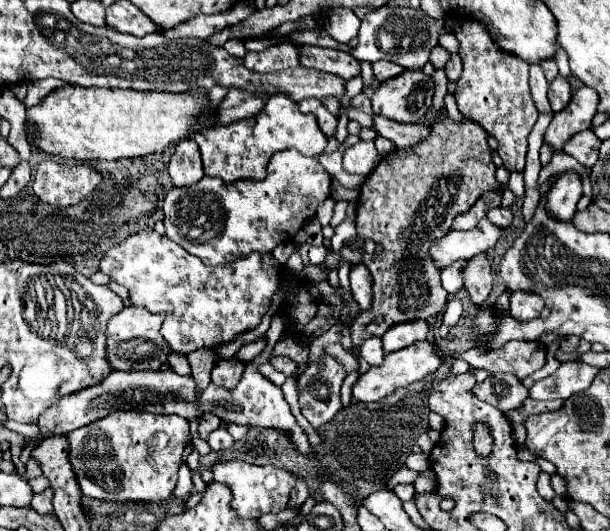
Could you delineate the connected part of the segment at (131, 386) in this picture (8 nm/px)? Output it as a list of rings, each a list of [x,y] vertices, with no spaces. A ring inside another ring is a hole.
[[[277,312],[272,317],[270,328],[265,334],[266,348],[251,363],[247,363],[245,373],[243,373],[239,385],[235,387],[235,391],[227,391],[227,389],[221,389],[221,387],[211,383],[203,393],[197,393],[193,377],[181,377],[181,375],[173,373],[171,369],[141,371],[141,373],[139,371],[111,371],[111,375],[107,375],[107,379],[103,379],[103,383],[99,383],[97,387],[77,391],[75,395],[63,395],[63,399],[59,399],[59,403],[51,405],[49,409],[45,409],[39,415],[37,425],[43,433],[61,435],[61,433],[69,433],[77,427],[89,425],[91,421],[101,419],[103,415],[109,415],[117,409],[177,413],[177,415],[181,415],[189,421],[195,421],[195,417],[201,417],[203,413],[215,413],[219,419],[229,421],[229,423],[259,425],[259,427],[273,427],[273,429],[287,431],[293,439],[293,445],[295,445],[297,451],[311,453],[311,445],[307,441],[307,435],[297,425],[297,421],[295,421],[295,417],[293,417],[287,401],[285,401],[281,387],[277,387],[273,381],[269,381],[267,377],[263,377],[259,373],[259,366],[269,362],[274,345],[283,335],[286,323],[286,315],[282,312]]]

